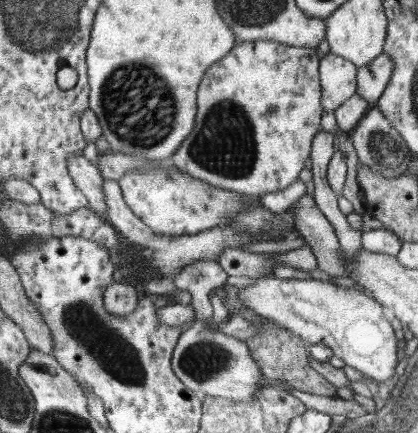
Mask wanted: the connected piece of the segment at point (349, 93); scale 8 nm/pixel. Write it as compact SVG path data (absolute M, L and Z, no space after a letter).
M331 52L327 53L320 64L320 77L322 89L324 90L321 96L321 104L323 109L327 111L336 111L345 102L353 98L358 92L358 66L353 64L349 59L337 56Z

